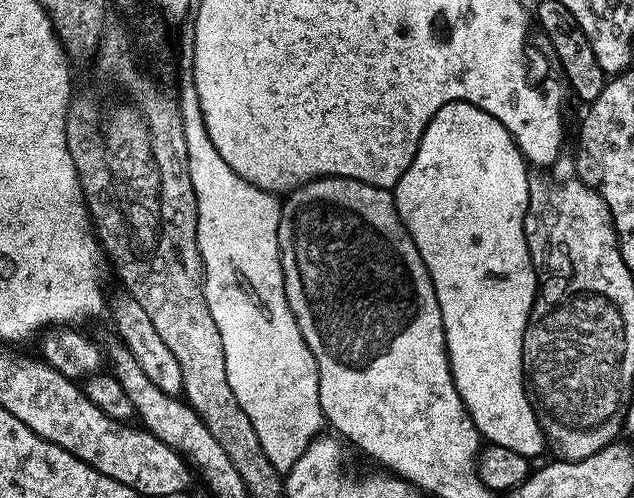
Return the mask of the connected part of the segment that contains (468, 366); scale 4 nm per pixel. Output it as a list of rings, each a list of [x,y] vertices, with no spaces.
[[[451,102],[438,108],[438,112],[434,112],[434,116],[426,124],[410,168],[406,168],[402,180],[398,180],[398,184],[394,187],[394,197],[398,216],[408,229],[408,235],[414,240],[414,244],[426,264],[426,272],[434,284],[434,292],[438,296],[438,308],[442,312],[444,339],[448,349],[448,362],[452,366],[452,379],[478,428],[481,439],[493,446],[510,448],[510,452],[518,452],[529,460],[536,460],[536,457],[543,452],[544,446],[546,450],[546,439],[540,421],[536,419],[536,413],[524,384],[524,333],[528,327],[528,317],[538,293],[536,269],[532,267],[532,258],[528,254],[526,232],[524,231],[524,217],[528,207],[529,173],[530,167],[525,162],[520,149],[516,147],[516,142],[510,136],[510,132],[506,132],[506,128],[502,124],[498,124],[498,120],[494,116],[490,116],[490,112],[482,112],[482,108],[469,102]]]

